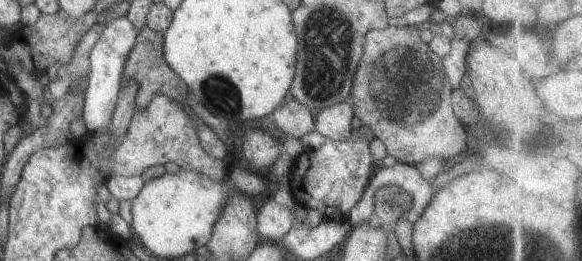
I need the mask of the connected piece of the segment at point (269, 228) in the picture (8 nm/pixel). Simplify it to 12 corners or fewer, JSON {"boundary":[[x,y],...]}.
{"boundary":[[271,197],[257,212],[263,241],[280,242],[293,212]]}

